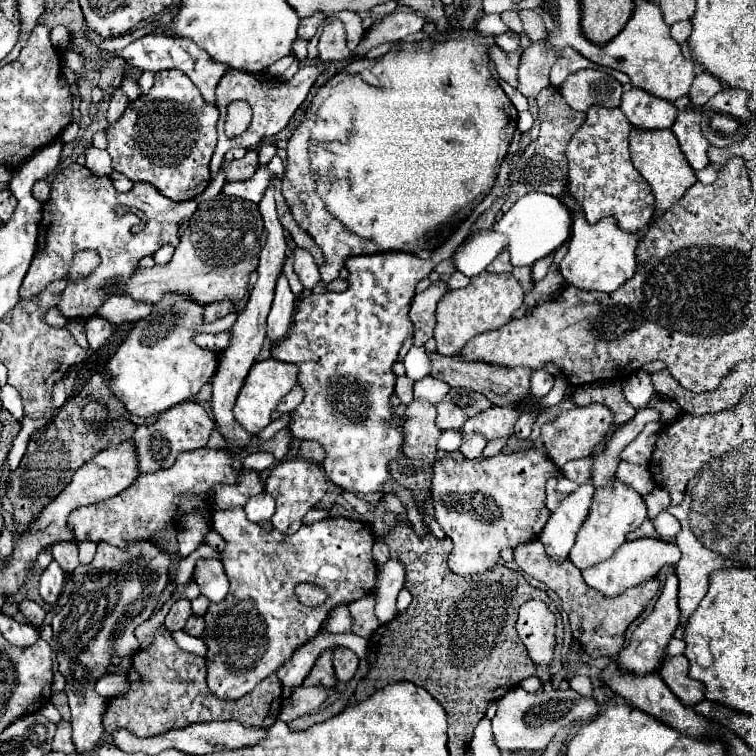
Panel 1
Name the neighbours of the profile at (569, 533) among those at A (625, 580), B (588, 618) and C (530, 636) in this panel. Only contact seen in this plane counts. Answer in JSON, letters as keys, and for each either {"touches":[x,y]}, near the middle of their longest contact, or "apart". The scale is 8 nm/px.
{"A":"apart","B":{"touches":[547,553]},"C":"apart"}

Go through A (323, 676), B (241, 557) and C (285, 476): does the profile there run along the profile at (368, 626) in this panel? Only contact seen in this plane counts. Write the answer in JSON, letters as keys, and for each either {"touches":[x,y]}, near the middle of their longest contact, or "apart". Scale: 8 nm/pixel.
{"A":"apart","B":{"touches":[359,597]},"C":"apart"}

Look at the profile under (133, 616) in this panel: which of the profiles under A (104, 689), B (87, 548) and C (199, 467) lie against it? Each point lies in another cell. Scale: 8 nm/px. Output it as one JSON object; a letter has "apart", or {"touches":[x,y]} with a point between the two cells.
{"A":{"touches":[95,691]},"B":{"touches":[92,558]},"C":{"touches":[123,547]}}

